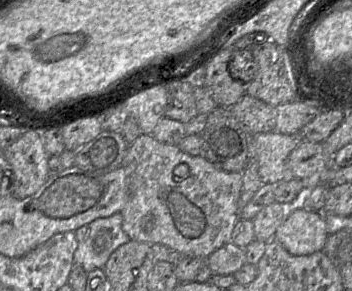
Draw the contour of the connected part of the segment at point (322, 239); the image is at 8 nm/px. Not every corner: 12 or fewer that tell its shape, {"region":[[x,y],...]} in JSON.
{"region":[[289,208],[276,239],[291,254],[322,251],[328,236],[324,213]]}

